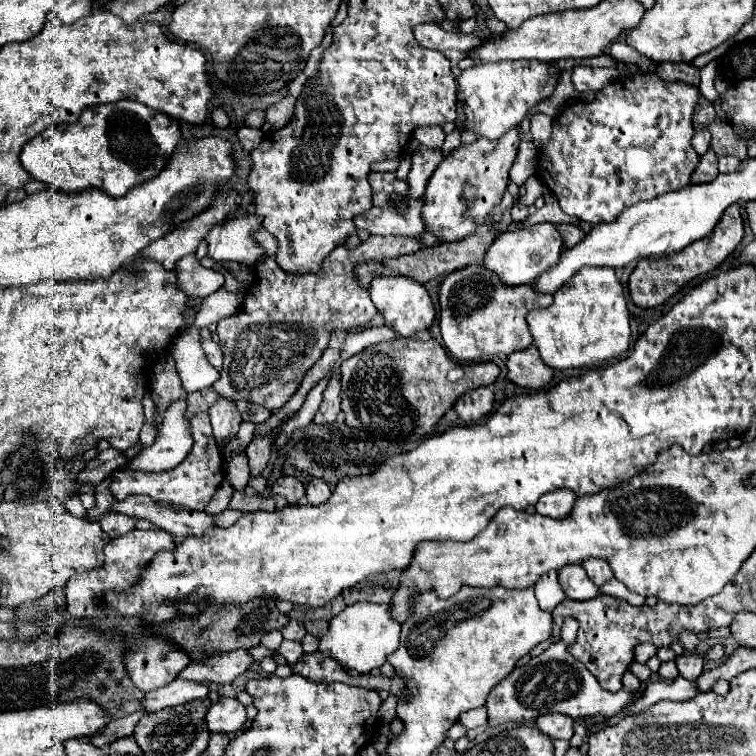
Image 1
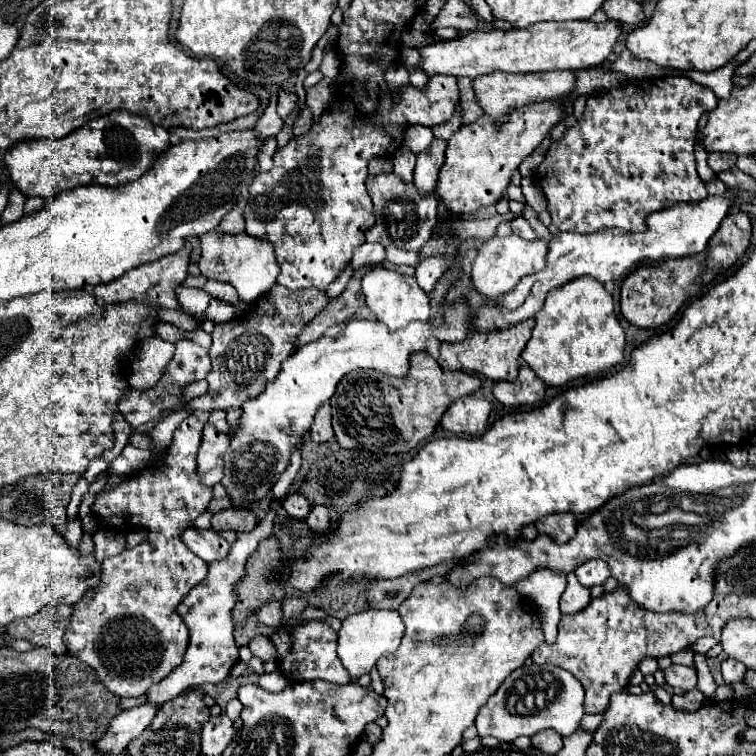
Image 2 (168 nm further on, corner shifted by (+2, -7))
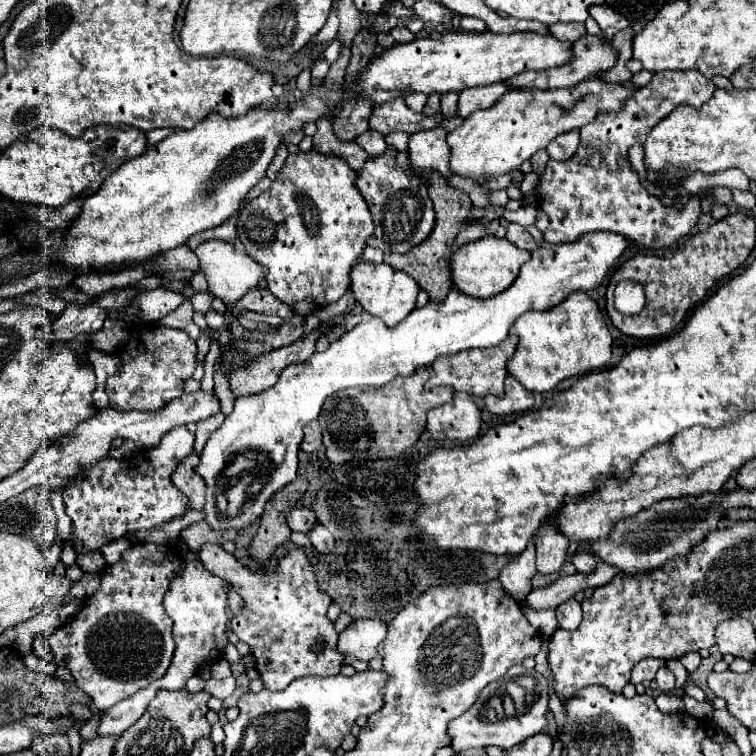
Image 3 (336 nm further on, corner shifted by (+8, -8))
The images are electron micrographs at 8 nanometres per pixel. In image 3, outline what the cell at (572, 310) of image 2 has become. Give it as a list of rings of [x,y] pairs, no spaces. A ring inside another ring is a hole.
[[[572,293],[556,309],[522,313],[512,325],[510,335],[518,335],[520,343],[508,361],[508,373],[530,391],[552,391],[566,377],[606,367],[612,357],[612,335],[598,303],[588,293]]]

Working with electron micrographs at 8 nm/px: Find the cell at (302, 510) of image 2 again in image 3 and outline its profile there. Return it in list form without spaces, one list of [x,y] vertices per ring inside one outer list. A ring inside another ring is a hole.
[[[294,507],[292,513],[288,513],[288,525],[292,531],[308,533],[314,527],[314,511],[308,507]]]

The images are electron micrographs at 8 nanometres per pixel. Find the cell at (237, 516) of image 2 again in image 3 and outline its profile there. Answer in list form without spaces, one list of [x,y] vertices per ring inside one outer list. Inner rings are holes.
[[[206,521],[192,523],[192,525],[186,527],[180,535],[182,535],[182,539],[188,543],[188,547],[190,547],[192,551],[200,549],[202,543],[218,543],[218,541],[224,539],[224,531],[212,529]]]

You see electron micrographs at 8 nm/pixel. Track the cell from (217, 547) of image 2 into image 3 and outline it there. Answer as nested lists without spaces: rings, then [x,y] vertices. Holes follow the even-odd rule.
[[[204,545],[196,555],[210,573],[230,581],[234,591],[246,601],[246,609],[232,619],[232,631],[252,647],[256,669],[260,671],[266,689],[282,691],[298,677],[332,677],[340,673],[344,655],[336,651],[338,633],[326,617],[332,599],[326,593],[320,593],[304,551],[290,551],[280,559],[278,569],[272,573],[246,569],[232,553],[224,551],[222,545]],[[316,643],[324,643],[322,653],[314,651]]]

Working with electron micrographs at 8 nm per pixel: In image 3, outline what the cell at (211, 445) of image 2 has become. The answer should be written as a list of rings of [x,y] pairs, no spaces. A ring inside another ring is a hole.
[[[194,451],[190,453],[182,465],[172,473],[172,483],[190,497],[190,507],[192,509],[202,509],[206,501],[206,485],[204,479],[194,471],[194,467],[200,463],[200,455]]]

